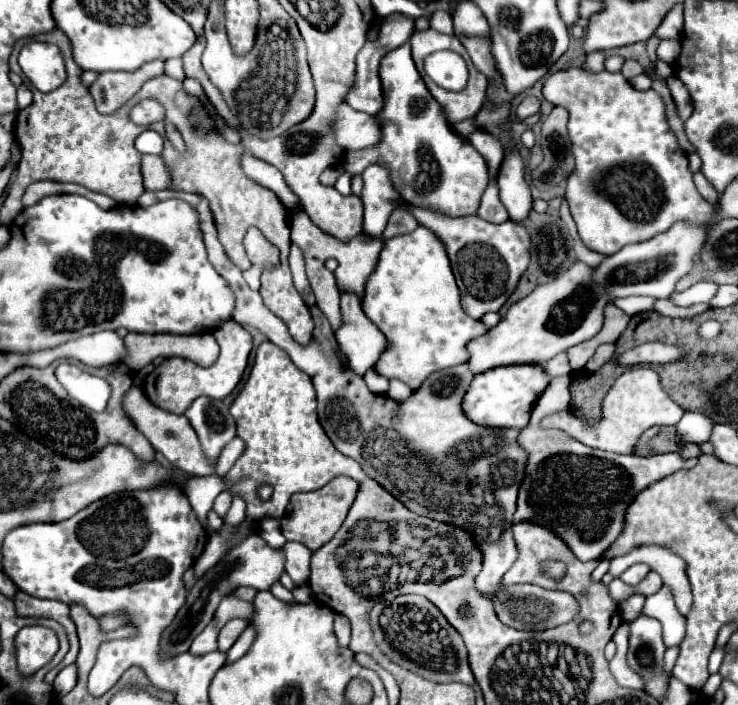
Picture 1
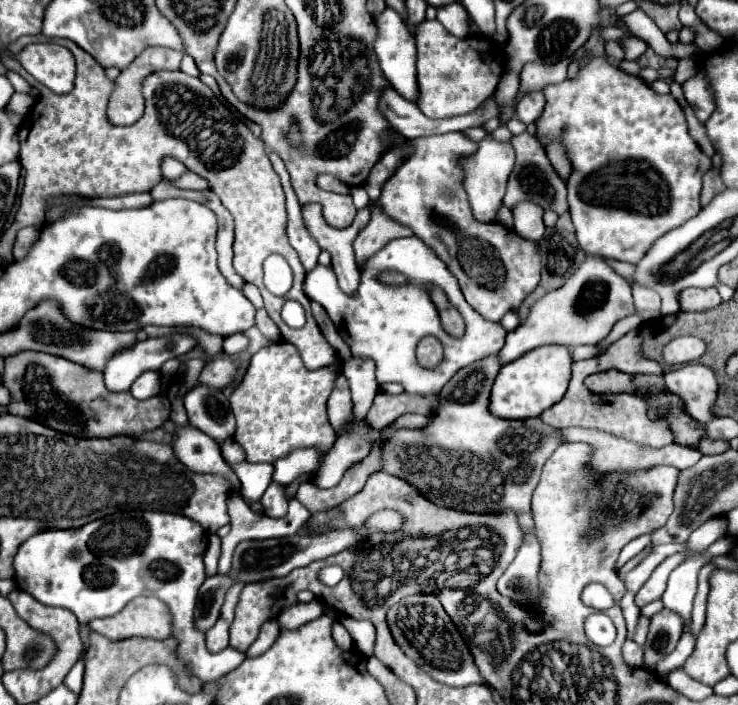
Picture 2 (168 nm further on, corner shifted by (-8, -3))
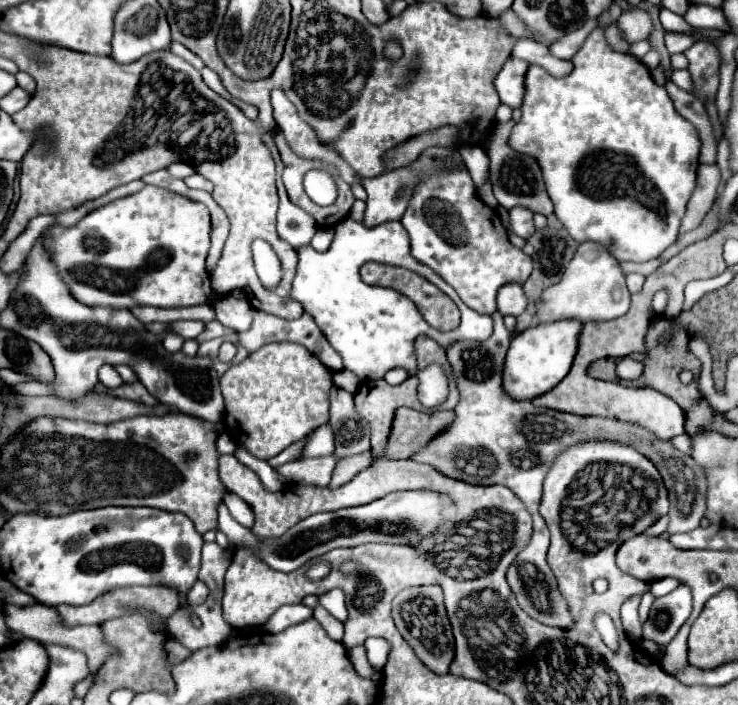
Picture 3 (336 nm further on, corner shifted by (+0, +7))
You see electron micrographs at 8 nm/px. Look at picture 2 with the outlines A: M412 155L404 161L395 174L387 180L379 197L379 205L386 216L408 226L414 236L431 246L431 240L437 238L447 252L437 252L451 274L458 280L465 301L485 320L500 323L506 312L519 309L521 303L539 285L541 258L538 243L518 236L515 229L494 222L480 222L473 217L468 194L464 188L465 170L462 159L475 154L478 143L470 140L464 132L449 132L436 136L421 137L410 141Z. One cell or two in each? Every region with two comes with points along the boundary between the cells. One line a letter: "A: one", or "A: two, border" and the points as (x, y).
A: one

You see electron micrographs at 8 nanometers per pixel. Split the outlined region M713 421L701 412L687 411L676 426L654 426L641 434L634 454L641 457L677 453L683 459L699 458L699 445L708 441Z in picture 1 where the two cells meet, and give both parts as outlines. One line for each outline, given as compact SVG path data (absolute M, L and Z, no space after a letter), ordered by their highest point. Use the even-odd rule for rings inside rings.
M687 411L676 424L676 433L684 443L699 446L708 441L714 427L713 421L701 412Z
M654 426L647 429L634 445L633 453L641 457L677 453L683 459L699 458L702 455L699 446L681 441L676 426Z

